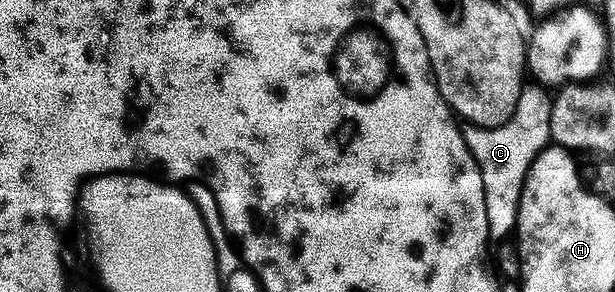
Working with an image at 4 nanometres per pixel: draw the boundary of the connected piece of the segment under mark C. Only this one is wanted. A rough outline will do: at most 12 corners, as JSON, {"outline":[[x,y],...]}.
{"outline":[[520,89],[501,126],[463,127],[488,237],[516,229],[526,172],[549,145],[553,95]]}

